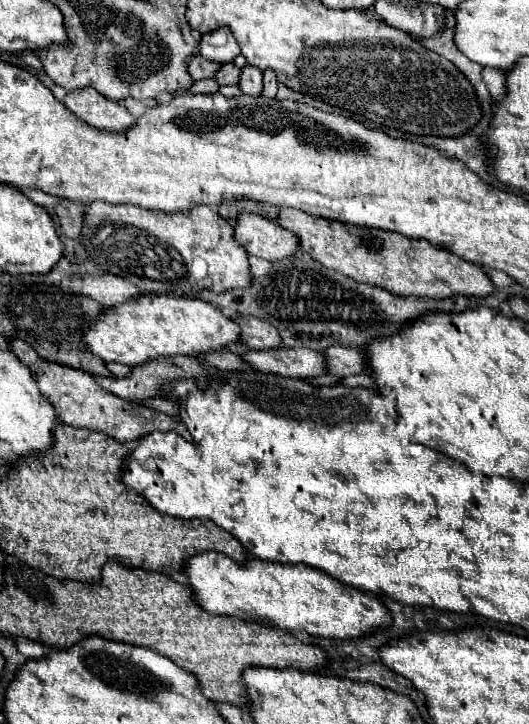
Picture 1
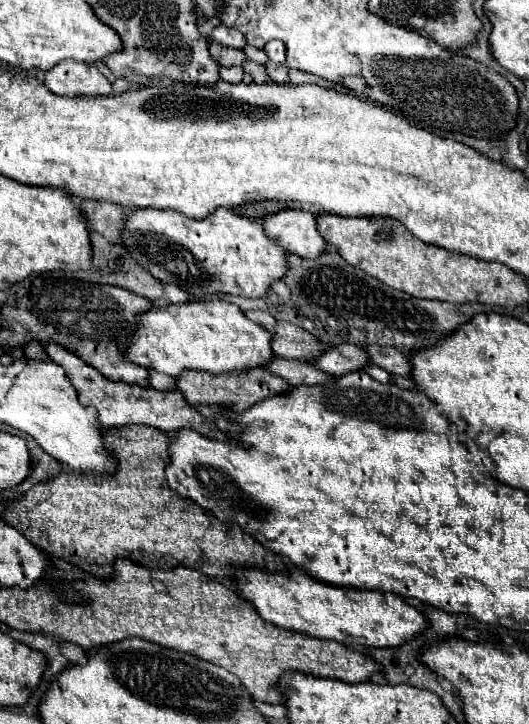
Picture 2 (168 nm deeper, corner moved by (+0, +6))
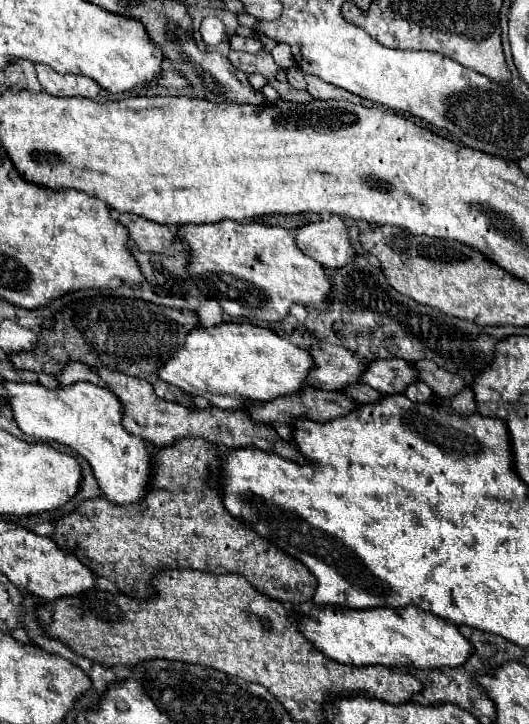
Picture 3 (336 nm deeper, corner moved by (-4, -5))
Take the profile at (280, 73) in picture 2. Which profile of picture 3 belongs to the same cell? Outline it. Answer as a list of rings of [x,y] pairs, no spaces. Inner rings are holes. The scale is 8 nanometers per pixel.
[[[291,67],[287,71],[287,79],[295,89],[307,89],[307,81],[305,81],[305,73],[299,67]]]

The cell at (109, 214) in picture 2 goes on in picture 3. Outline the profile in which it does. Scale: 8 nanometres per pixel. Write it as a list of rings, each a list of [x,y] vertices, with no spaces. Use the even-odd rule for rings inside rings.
[[[119,213],[117,219],[129,229],[131,239],[141,251],[161,253],[173,247],[177,241],[177,231],[167,225],[159,225],[159,223],[153,223],[149,219],[143,219],[131,213]]]

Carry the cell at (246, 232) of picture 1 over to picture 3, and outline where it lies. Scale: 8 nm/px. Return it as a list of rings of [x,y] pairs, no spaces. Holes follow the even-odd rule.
[[[331,217],[327,221],[317,221],[311,225],[303,225],[295,231],[295,241],[303,253],[323,263],[323,267],[345,267],[357,255],[345,223],[341,217]]]

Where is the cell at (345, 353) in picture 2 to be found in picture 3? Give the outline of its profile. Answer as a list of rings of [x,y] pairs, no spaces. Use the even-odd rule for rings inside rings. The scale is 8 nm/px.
[[[377,359],[371,361],[361,377],[361,383],[371,385],[373,389],[393,395],[403,393],[411,383],[419,381],[419,373],[413,363],[405,359]]]

